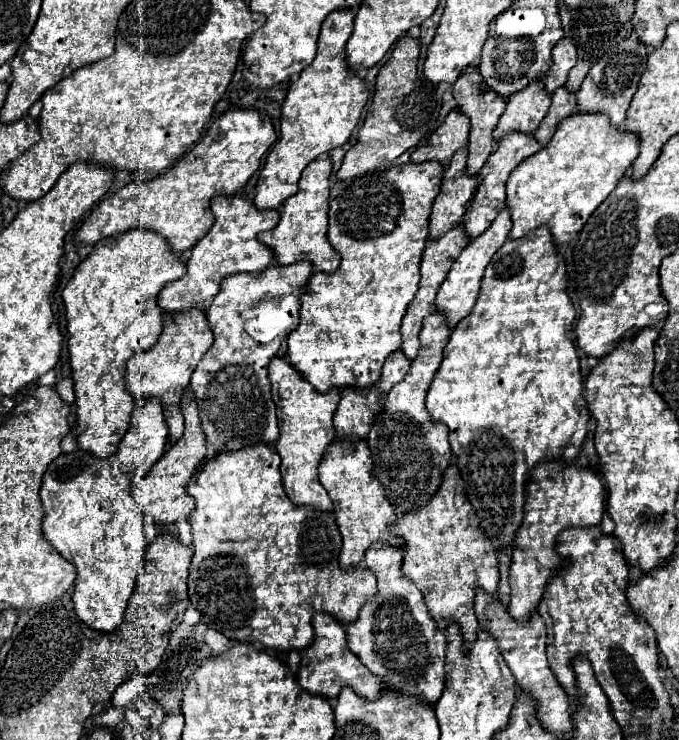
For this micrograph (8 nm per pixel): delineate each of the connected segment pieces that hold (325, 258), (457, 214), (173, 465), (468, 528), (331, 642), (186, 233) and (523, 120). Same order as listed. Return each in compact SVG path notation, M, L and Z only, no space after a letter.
M315 159L301 175L299 191L283 203L279 223L259 233L259 239L275 251L279 265L289 265L297 261L311 261L317 271L333 273L339 267L341 255L333 249L327 239L327 211L329 211L329 177L333 171L331 159Z
M467 149L453 153L451 163L445 167L445 185L439 191L433 213L429 219L429 235L439 237L457 225L467 211L467 203L473 199L477 179L467 175Z
M187 391L181 401L181 413L185 417L185 431L181 439L177 439L173 447L169 447L163 453L163 457L151 467L151 471L143 479L139 479L137 485L133 487L135 501L139 503L139 507L143 507L143 513L149 515L155 523L175 523L181 517L189 517L195 505L193 497L189 497L185 489L187 489L189 477L205 459L205 433L201 429L197 399L191 391Z
M449 465L445 469L445 477L441 487L437 489L437 493L431 497L431 501L419 509L407 511L399 521L395 521L391 525L391 533L401 535L405 539L405 557L403 557L403 575L411 581L415 581L415 585L423 591L425 603L433 615L435 621L445 621L445 619L455 619L459 623L461 635L465 639L465 649L469 649L473 645L473 641L477 639L477 631L479 631L479 623L477 617L473 613L473 599L475 593L479 589L485 589L487 593L497 591L497 583L499 583L499 561L497 561L497 553L493 543L485 537L485 533L479 527L479 517L473 511L467 493L465 493L465 481L459 473L457 465Z
M317 613L313 617L313 631L315 631L313 645L309 645L307 649L301 651L301 665L297 671L299 685L309 693L321 695L327 699L335 699L345 685L353 687L353 691L357 695L361 695L369 701L377 699L381 693L381 685L379 685L377 677L373 677L373 673L369 673L369 669L365 669L365 665L359 661L359 657L347 647L347 637L345 637L343 625L337 619L329 617L327 613Z
M229 109L225 111L183 159L151 181L133 181L111 197L103 199L77 231L77 241L95 245L103 237L129 231L133 227L149 227L161 233L173 253L183 253L199 241L213 225L211 199L215 193L233 195L259 169L263 155L275 143L275 127L265 111Z
M531 81L525 89L509 97L507 109L501 115L499 125L493 133L495 139L501 139L505 133L511 131L533 133L547 115L549 105L551 105L551 95L545 91L545 85L539 81Z

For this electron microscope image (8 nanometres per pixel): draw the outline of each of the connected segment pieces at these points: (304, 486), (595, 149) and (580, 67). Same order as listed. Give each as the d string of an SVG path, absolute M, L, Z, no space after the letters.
M273 357L269 365L269 379L273 385L273 401L277 405L277 413L283 413L275 449L281 455L281 475L283 475L285 493L295 505L325 507L327 491L319 485L317 467L327 451L327 445L335 439L333 415L341 397L339 389L331 389L329 393L319 393L283 357Z
M577 111L565 117L549 145L527 157L507 179L507 207L513 219L509 237L521 239L529 231L547 225L557 245L569 243L583 229L589 215L609 197L637 153L639 137L615 129L603 113Z
M577 61L577 63L575 63L575 67L569 71L569 79L567 79L565 87L567 87L569 91L577 93L577 89L581 87L581 83L583 83L583 79L585 79L585 75L587 75L589 67L591 67L591 63L589 63L589 61Z

